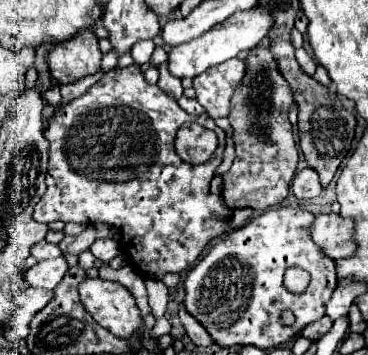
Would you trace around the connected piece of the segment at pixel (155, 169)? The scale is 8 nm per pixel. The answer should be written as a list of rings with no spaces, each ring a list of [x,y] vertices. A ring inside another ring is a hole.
[[[137,64],[113,68],[81,98],[59,108],[45,128],[45,138],[49,140],[49,170],[45,180],[47,192],[37,202],[33,218],[45,224],[63,220],[77,224],[105,222],[115,226],[123,236],[123,252],[135,262],[145,278],[163,280],[163,276],[169,272],[181,274],[189,270],[209,242],[229,232],[233,210],[227,208],[223,196],[213,196],[209,192],[211,178],[223,160],[225,132],[215,126],[215,120],[209,118],[209,114],[191,116],[163,90],[147,84]],[[185,122],[203,124],[219,138],[213,158],[205,164],[193,166],[175,156],[173,138],[179,126]]]

